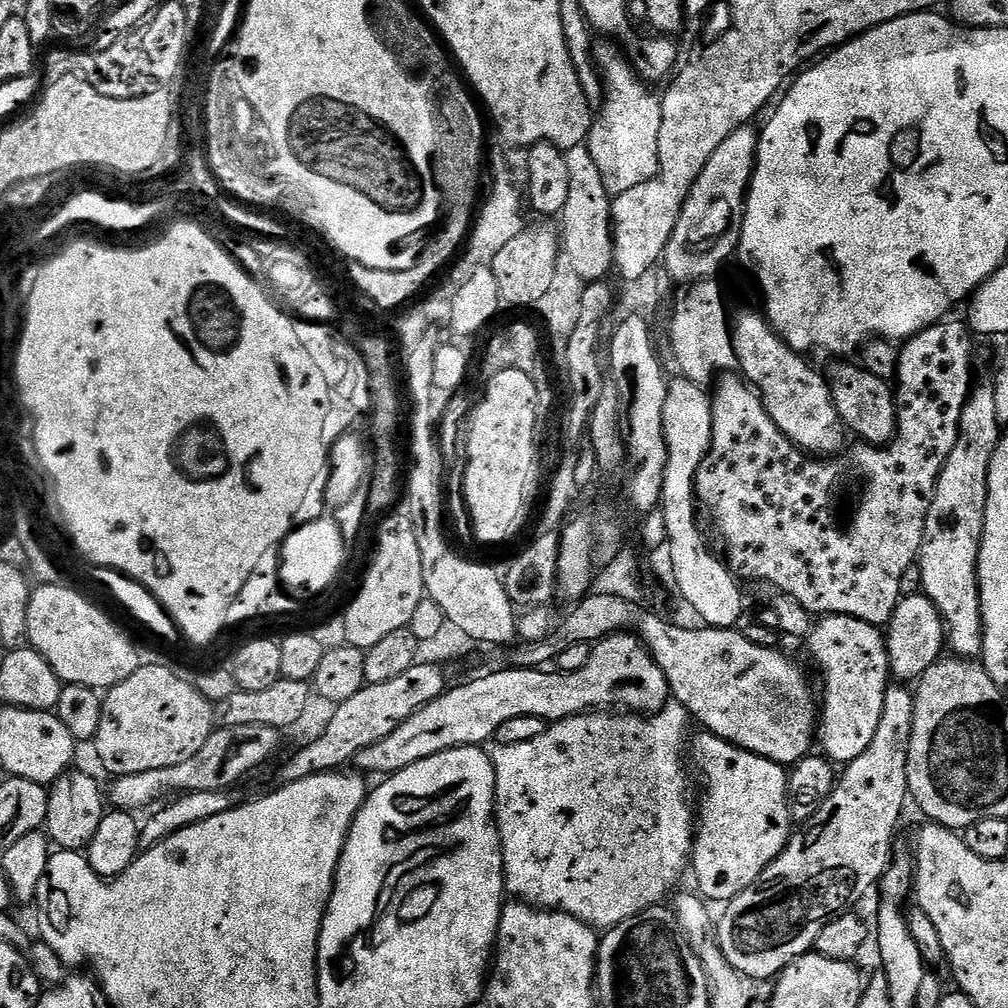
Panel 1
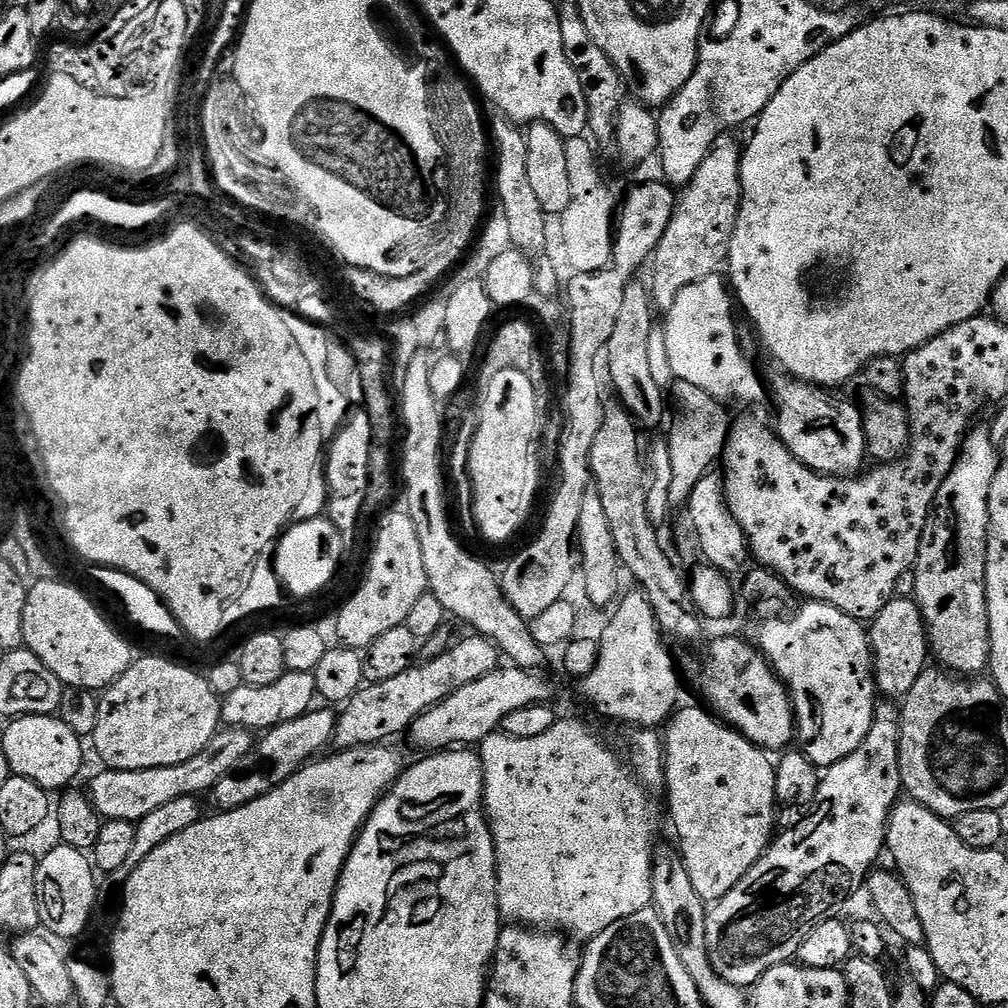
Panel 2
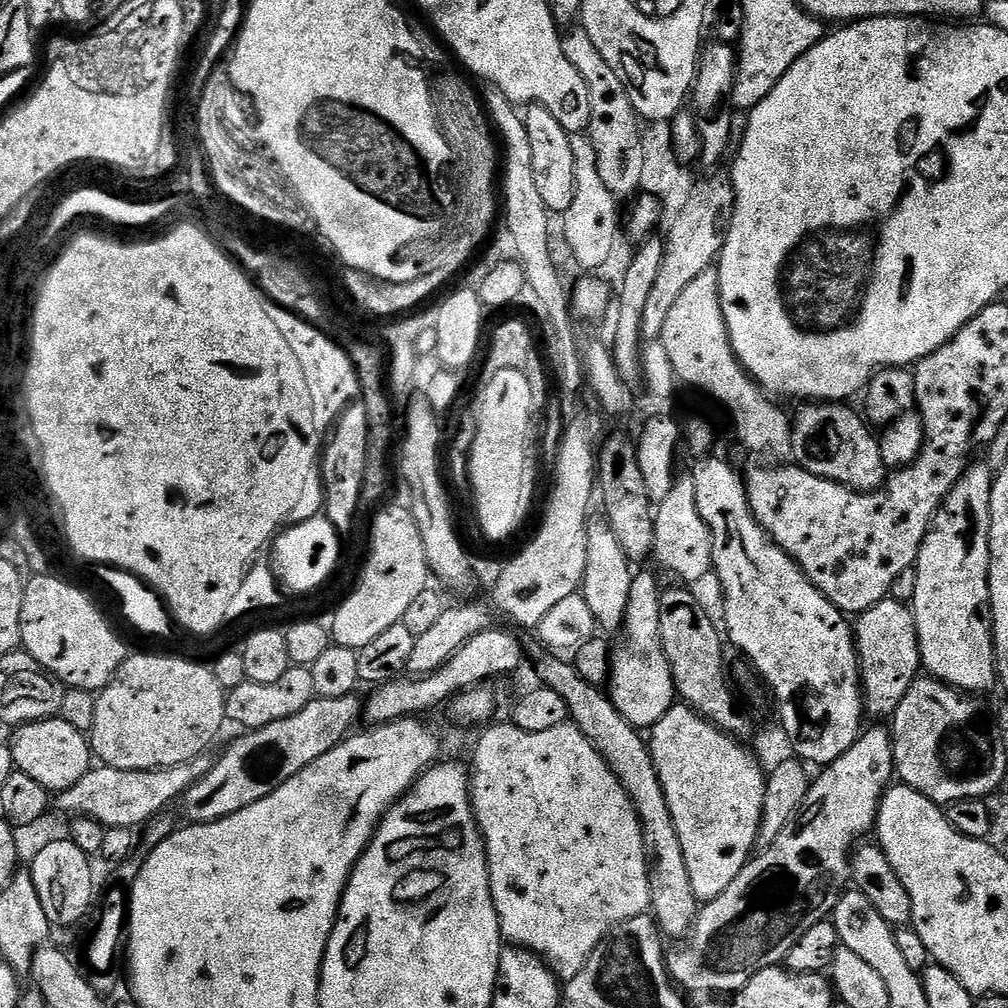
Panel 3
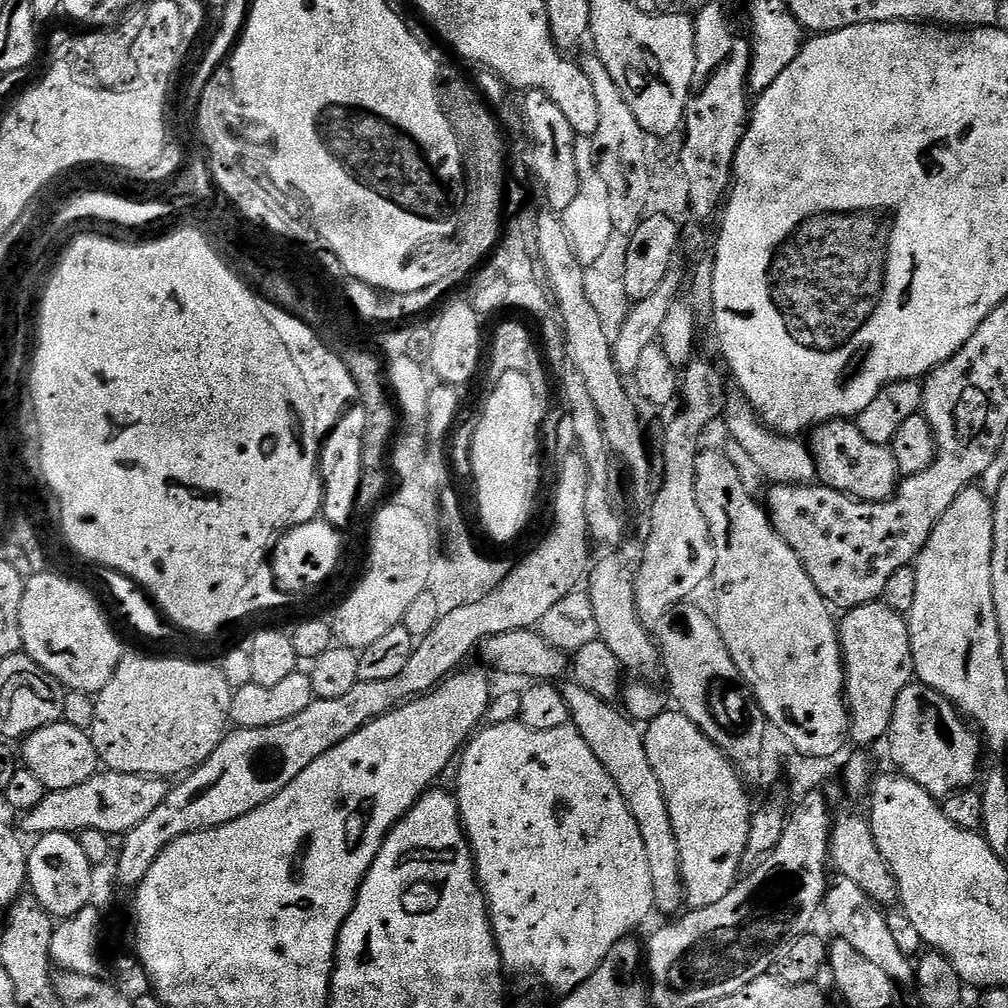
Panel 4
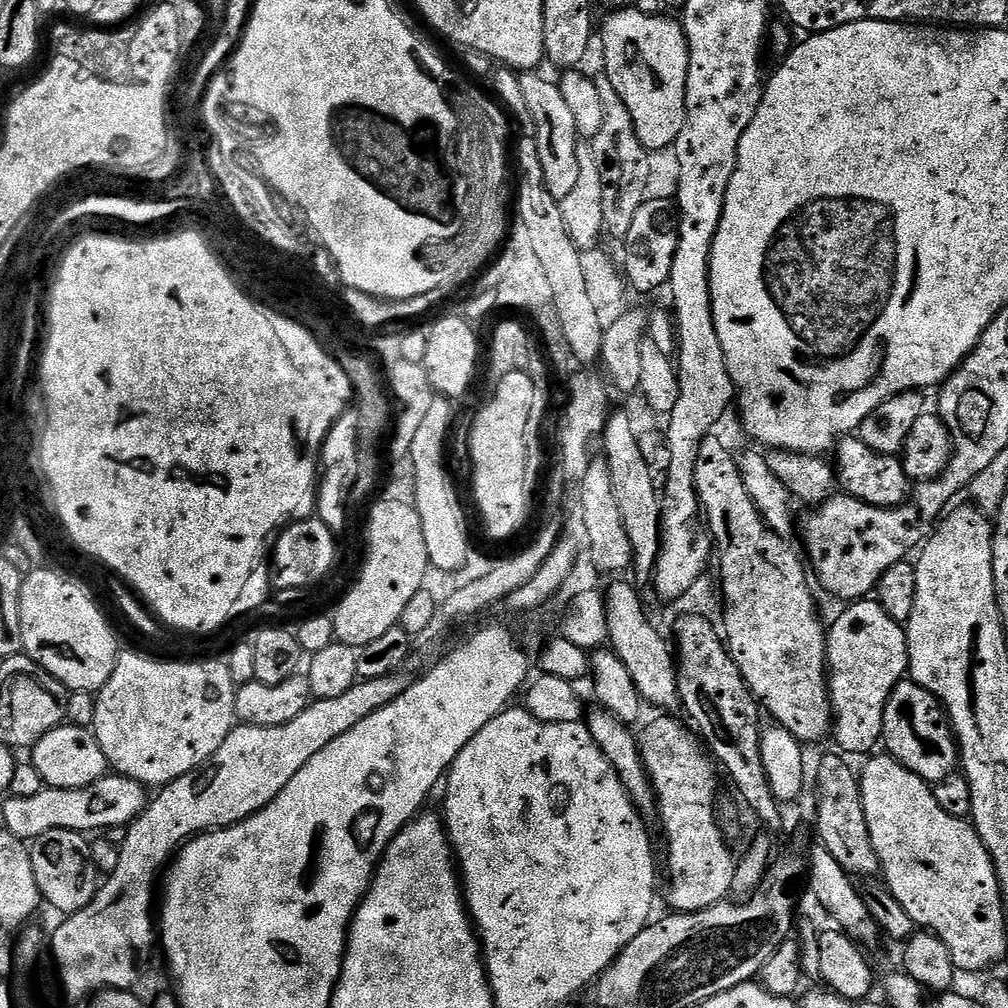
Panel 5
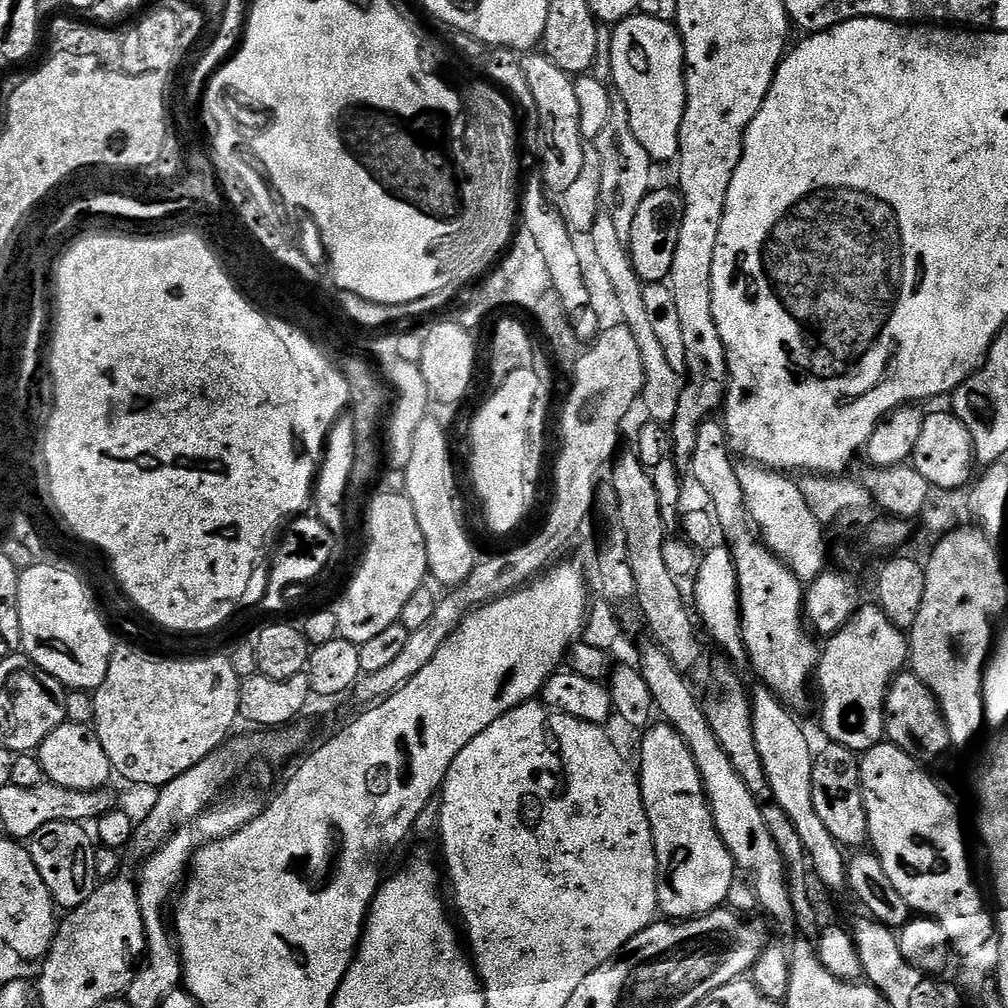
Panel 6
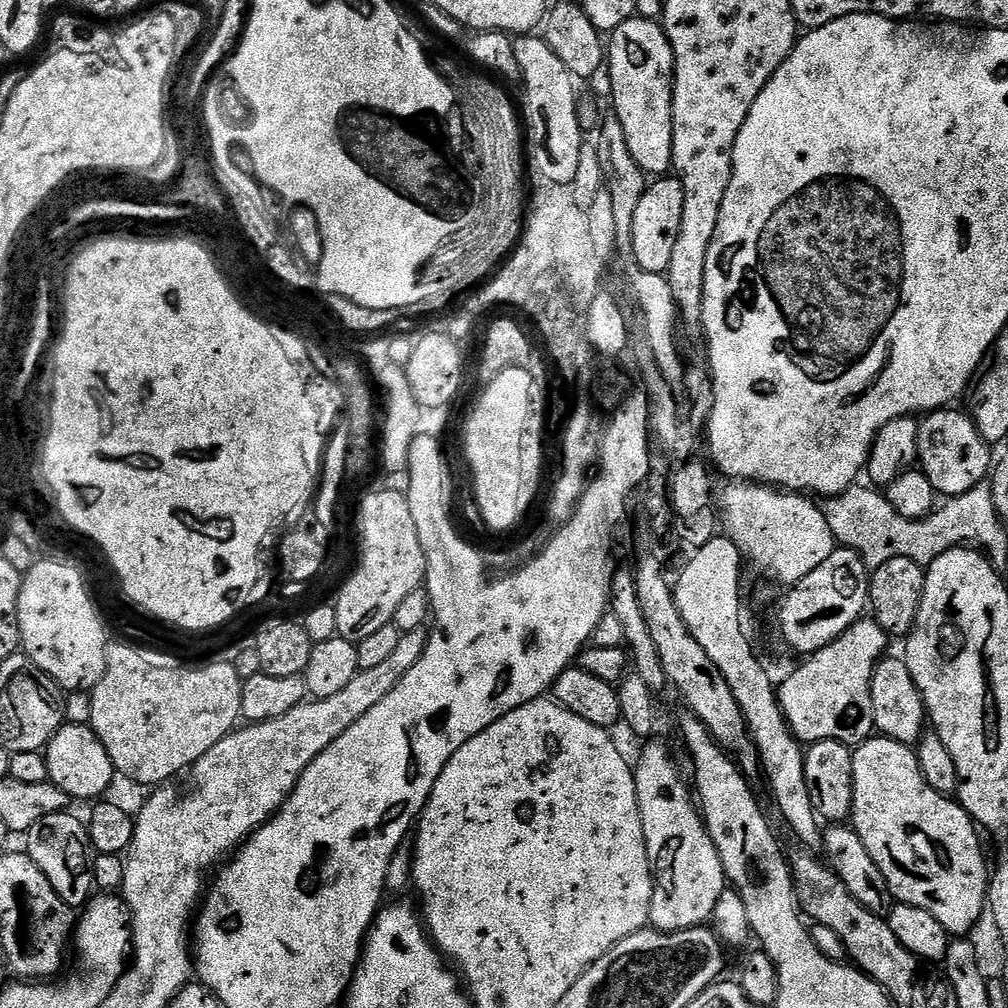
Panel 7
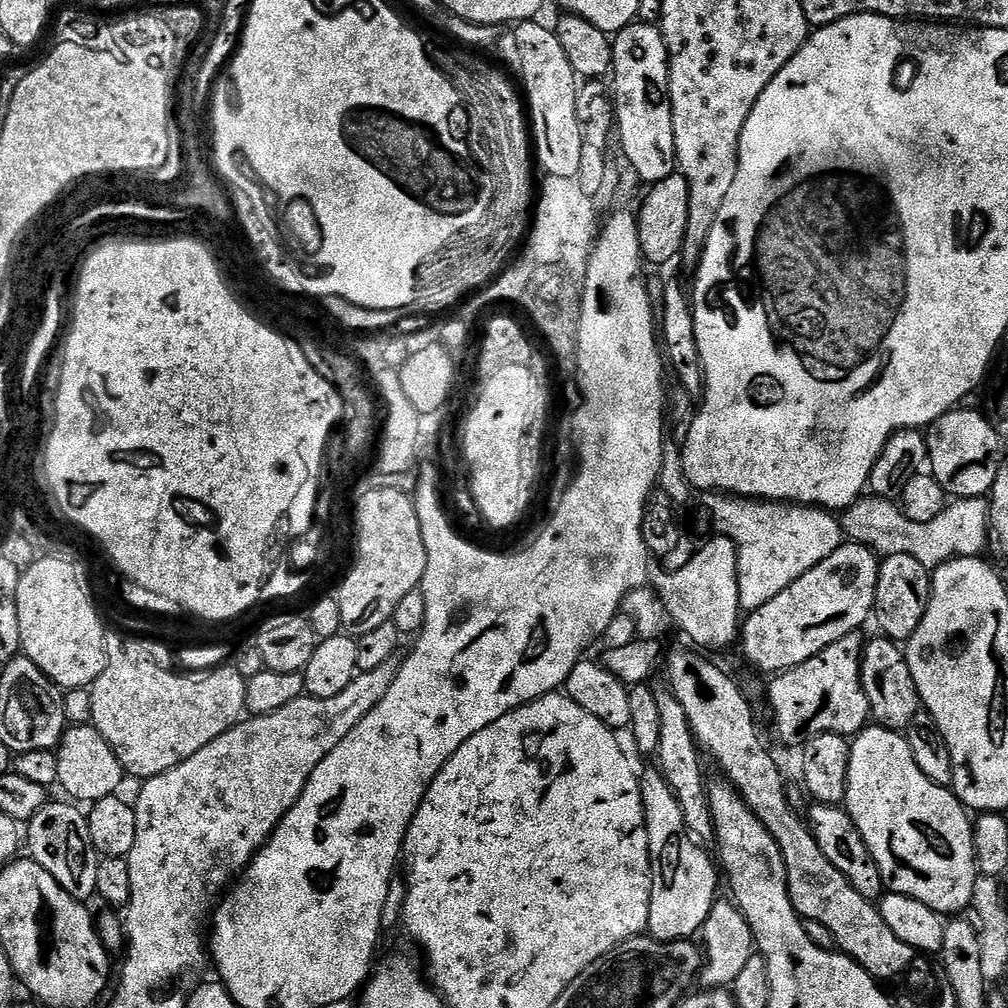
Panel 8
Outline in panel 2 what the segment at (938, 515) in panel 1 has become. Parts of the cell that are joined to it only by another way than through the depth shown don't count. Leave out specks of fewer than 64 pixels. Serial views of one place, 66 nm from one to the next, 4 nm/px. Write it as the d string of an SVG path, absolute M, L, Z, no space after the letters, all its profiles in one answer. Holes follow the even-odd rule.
M969 427L967 436L960 443L960 453L950 470L950 474L942 482L938 494L932 503L932 513L928 515L928 521L924 527L924 533L918 546L914 571L916 574L915 601L920 606L920 613L924 616L924 625L928 628L928 642L933 657L941 660L943 667L952 674L980 674L988 668L988 655L990 654L990 638L988 637L988 607L986 606L986 590L984 589L984 575L986 574L986 546L988 545L988 523L990 522L990 486L994 486L994 474L998 474L1000 465L1000 448L992 443L992 433L987 427Z

